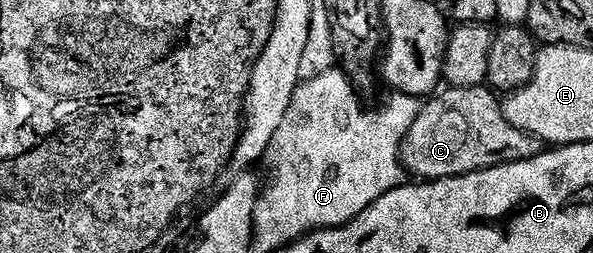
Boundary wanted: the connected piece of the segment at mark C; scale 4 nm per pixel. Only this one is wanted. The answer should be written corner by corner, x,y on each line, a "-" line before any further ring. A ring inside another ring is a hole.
482,85
471,89
446,87
423,104
416,123
402,140
402,168
407,174
415,173
418,179
459,177
505,161
532,159
543,152
544,143
539,137
508,123
495,90

